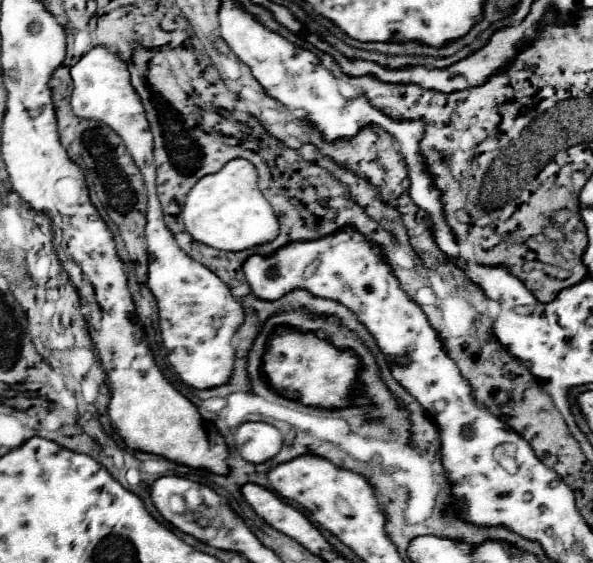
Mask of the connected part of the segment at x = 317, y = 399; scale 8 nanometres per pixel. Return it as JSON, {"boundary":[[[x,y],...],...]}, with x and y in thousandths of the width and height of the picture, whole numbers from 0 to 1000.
{"boundary":[[[467,584],[444,631],[444,659],[450,663],[457,687],[477,705],[501,709],[528,723],[589,719],[585,705],[595,687],[602,687],[602,655],[605,641],[592,623],[575,627],[551,606],[541,606],[524,591],[501,591],[494,584]]]}

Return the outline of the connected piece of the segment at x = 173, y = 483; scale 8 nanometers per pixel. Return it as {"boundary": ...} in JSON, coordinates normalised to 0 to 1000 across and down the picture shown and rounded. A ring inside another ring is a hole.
{"boundary":[[[272,847],[255,861],[255,886],[272,915],[278,915],[278,904],[285,904],[285,883],[309,879],[325,865],[329,858],[312,847]]]}

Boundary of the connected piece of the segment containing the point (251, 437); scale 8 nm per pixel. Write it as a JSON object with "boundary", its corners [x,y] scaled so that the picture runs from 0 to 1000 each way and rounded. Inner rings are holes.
{"boundary":[[[415,750],[398,762],[396,790],[410,815],[423,822],[444,822],[470,805],[474,769],[454,751]]]}

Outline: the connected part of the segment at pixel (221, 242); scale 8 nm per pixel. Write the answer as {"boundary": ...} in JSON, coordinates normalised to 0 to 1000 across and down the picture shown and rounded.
{"boundary":[[[369,304],[346,311],[319,339],[315,357],[305,371],[305,389],[312,396],[312,410],[332,432],[369,446],[413,446],[457,432],[470,417],[470,396],[460,382],[460,371],[454,368],[454,357],[440,346],[437,336],[403,336],[390,329],[403,325],[396,321],[400,314],[400,304]]]}

